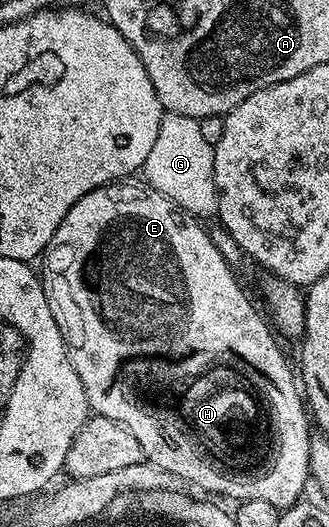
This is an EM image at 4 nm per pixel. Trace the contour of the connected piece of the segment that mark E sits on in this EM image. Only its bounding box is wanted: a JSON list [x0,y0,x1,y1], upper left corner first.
[40,181,312,509]

